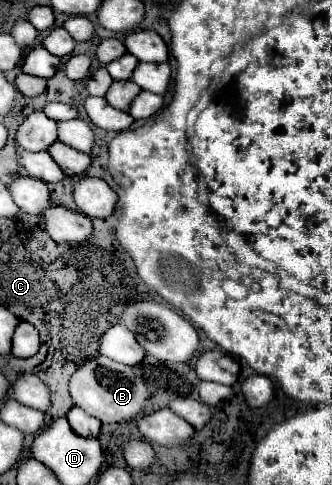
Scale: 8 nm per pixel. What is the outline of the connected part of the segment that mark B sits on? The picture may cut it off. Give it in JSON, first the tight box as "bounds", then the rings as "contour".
{"bounds":[70,356,150,424],"contour":[[[98,356],[86,362],[70,376],[70,394],[76,406],[80,406],[90,416],[96,416],[104,424],[132,420],[146,408],[146,402],[150,398],[150,390],[130,366],[114,362],[106,356]]]}

